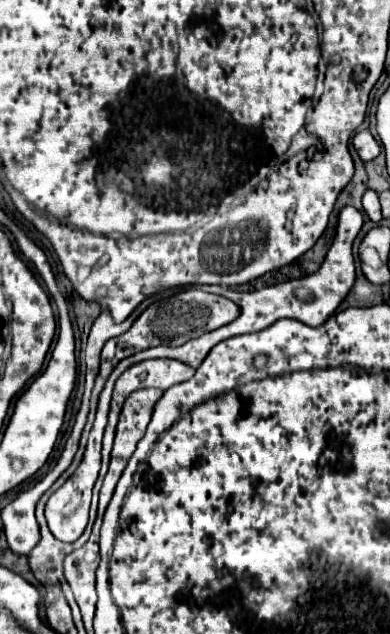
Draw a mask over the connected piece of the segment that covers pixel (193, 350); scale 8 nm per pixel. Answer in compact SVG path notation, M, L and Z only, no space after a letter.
M344 207L340 211L338 217L338 227L336 227L336 237L334 243L322 263L322 267L300 279L286 280L284 283L272 285L272 287L264 287L264 289L256 289L256 291L236 291L236 289L226 289L220 285L202 285L200 289L210 291L210 293L218 293L224 295L228 299L232 299L236 305L240 305L242 313L236 321L232 321L226 327L220 327L216 331L210 331L198 339L192 339L184 345L171 347L171 345L159 345L151 347L143 351L148 351L148 359L166 358L178 359L180 363L188 363L188 367L196 369L200 365L200 361L204 361L204 357L208 355L208 351L218 345L220 341L234 337L234 335L244 335L244 333L256 333L262 329L268 329L270 325L274 325L278 319L296 319L300 323L306 323L308 327L320 327L336 309L338 305L344 301L344 297L348 295L350 287L354 285L354 257L352 257L352 243L358 235L362 227L362 213L354 207Z

